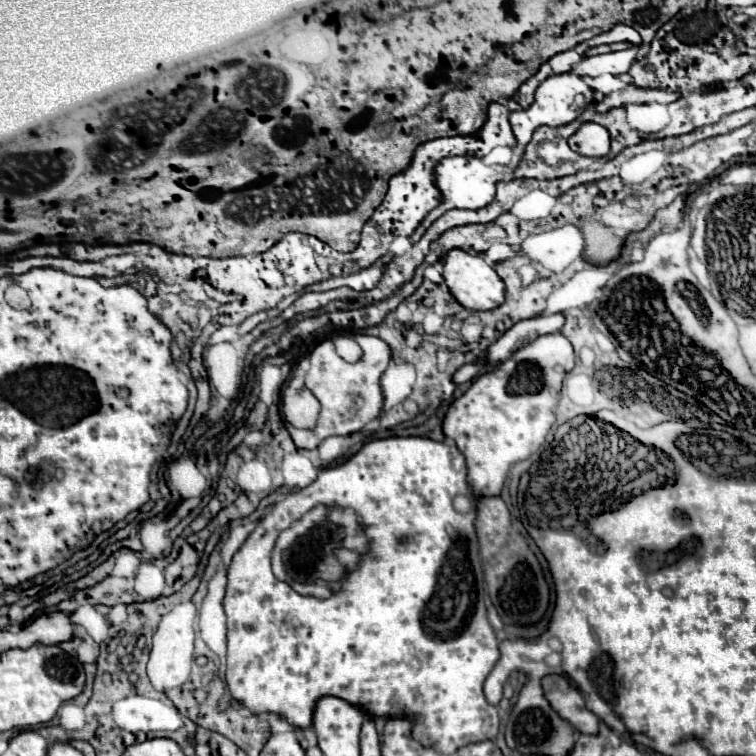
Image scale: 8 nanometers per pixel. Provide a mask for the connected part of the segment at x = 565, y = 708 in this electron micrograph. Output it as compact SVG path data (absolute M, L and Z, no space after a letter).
M545 675L541 679L541 687L553 711L569 725L573 725L575 731L591 733L591 735L597 733L597 725L599 725L597 715L587 711L583 695L579 693L579 689L569 685L565 675Z

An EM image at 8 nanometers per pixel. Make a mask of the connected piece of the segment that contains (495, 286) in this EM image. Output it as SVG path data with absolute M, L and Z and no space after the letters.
M451 249L447 253L447 257L443 259L443 279L445 285L449 287L451 295L457 299L457 303L461 303L465 309L469 311L487 311L487 309L495 309L503 303L503 291L505 285L503 281L497 277L497 273L477 255L469 255L461 249Z

